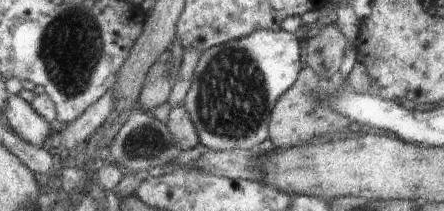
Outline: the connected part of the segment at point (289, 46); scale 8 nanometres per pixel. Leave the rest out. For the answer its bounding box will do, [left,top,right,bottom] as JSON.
[183,27,303,151]

